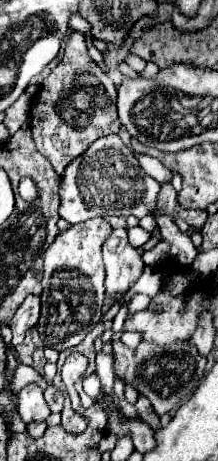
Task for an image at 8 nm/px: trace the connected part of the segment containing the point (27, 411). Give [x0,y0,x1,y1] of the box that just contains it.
[17,385,51,423]

